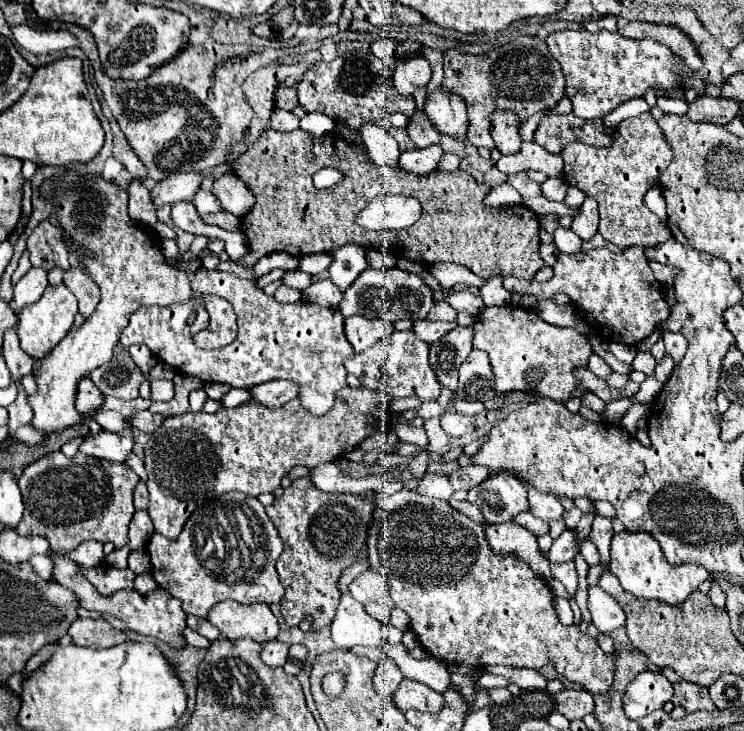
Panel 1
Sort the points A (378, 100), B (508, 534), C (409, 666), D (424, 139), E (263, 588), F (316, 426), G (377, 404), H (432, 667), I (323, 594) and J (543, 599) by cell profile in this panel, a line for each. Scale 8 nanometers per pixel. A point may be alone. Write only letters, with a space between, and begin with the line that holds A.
A
B
C H
D
E
F G
I
J

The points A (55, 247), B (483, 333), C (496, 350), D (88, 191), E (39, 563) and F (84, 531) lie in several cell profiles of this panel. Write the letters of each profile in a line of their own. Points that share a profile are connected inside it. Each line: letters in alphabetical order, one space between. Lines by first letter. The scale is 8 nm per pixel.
A
B C
D
E
F

